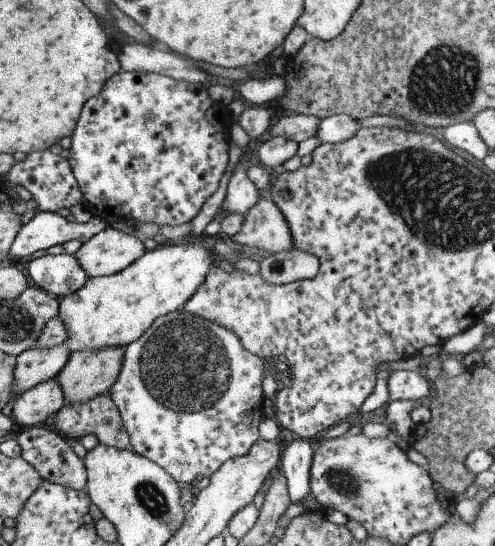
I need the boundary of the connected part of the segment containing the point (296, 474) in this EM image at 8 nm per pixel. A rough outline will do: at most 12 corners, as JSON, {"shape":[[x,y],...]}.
{"shape":[[293,440],[278,467],[291,503],[309,493],[310,440]]}

